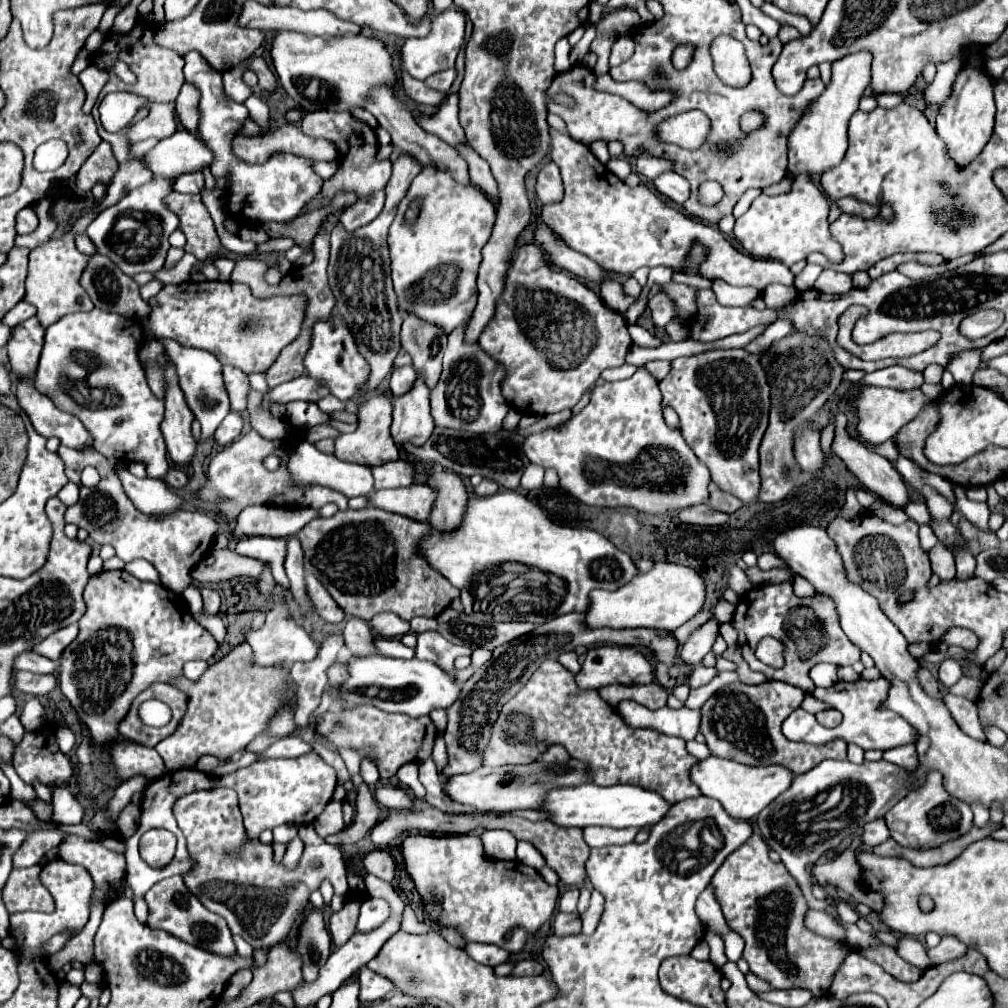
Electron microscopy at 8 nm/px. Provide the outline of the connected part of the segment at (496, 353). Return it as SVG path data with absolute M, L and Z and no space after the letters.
M524 244L514 248L504 292L498 296L494 316L480 334L478 344L506 366L508 376L502 384L506 400L522 414L546 416L564 408L574 408L606 368L622 366L632 340L622 314L610 310L602 298L578 278L570 276L566 270L554 268L538 244Z

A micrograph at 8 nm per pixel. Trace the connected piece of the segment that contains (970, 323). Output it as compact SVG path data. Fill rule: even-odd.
M994 309L980 310L980 312L974 312L974 314L966 316L960 322L958 332L962 336L966 336L968 340L978 340L982 336L988 336L996 328L1000 328L1003 322L1004 314L1001 311Z

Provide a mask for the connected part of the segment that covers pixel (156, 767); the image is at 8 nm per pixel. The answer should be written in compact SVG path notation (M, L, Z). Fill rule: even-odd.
M118 740L110 748L110 754L114 758L118 776L124 780L128 780L136 774L142 774L148 780L154 780L160 774L167 772L162 758L158 756L158 752L154 748L144 748L144 746L138 746L136 742Z

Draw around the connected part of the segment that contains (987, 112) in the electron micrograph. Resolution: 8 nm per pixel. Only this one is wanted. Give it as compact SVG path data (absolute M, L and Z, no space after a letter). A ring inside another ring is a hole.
M966 68L960 70L952 88L952 96L940 104L940 112L936 118L936 132L944 140L948 156L956 162L956 166L966 168L988 144L994 132L994 94L988 72L982 68Z

